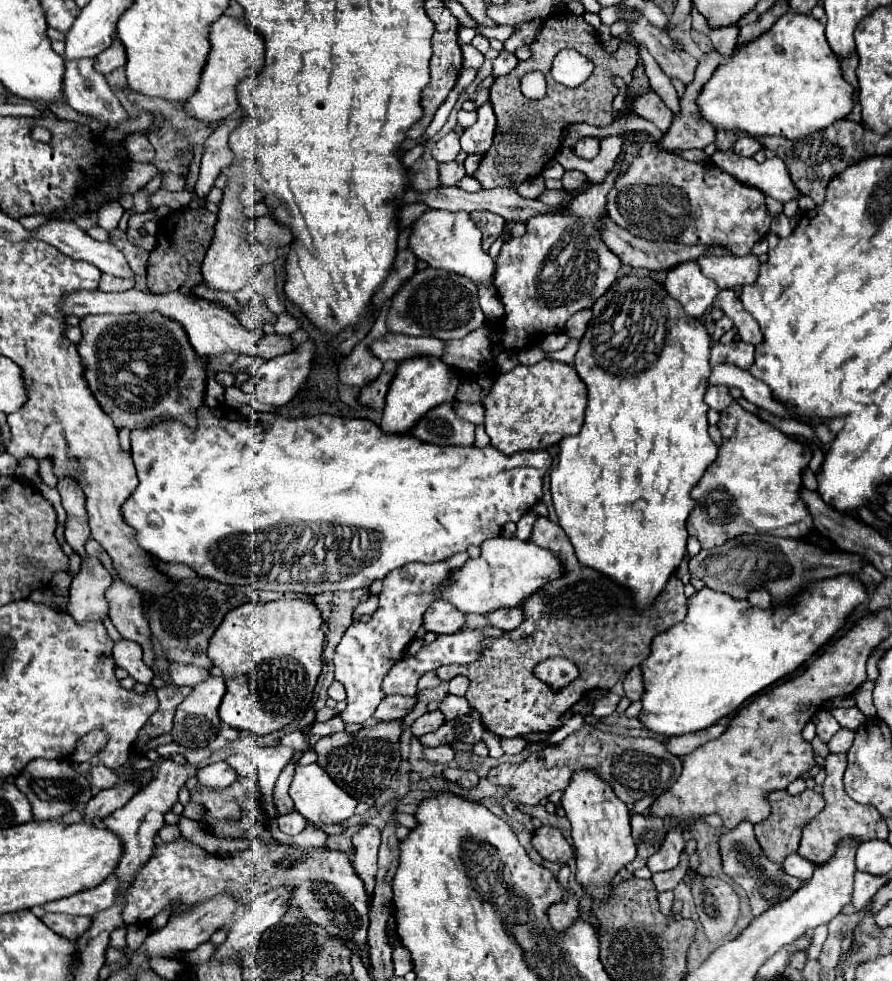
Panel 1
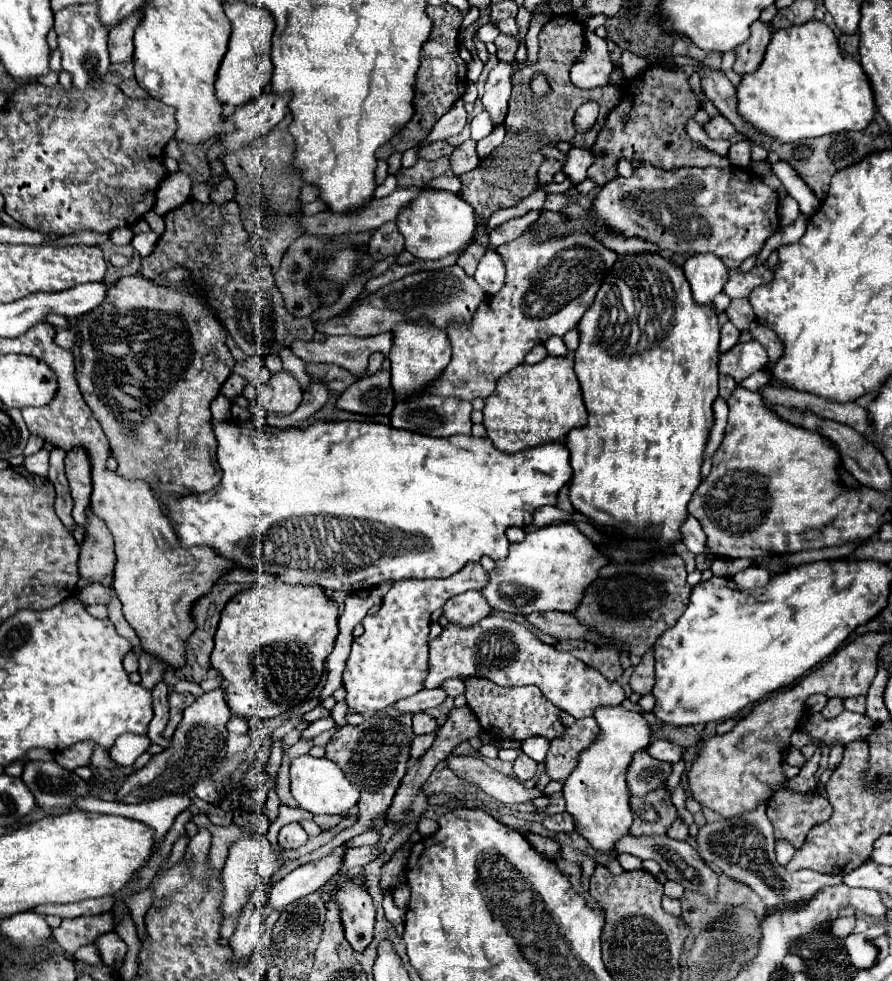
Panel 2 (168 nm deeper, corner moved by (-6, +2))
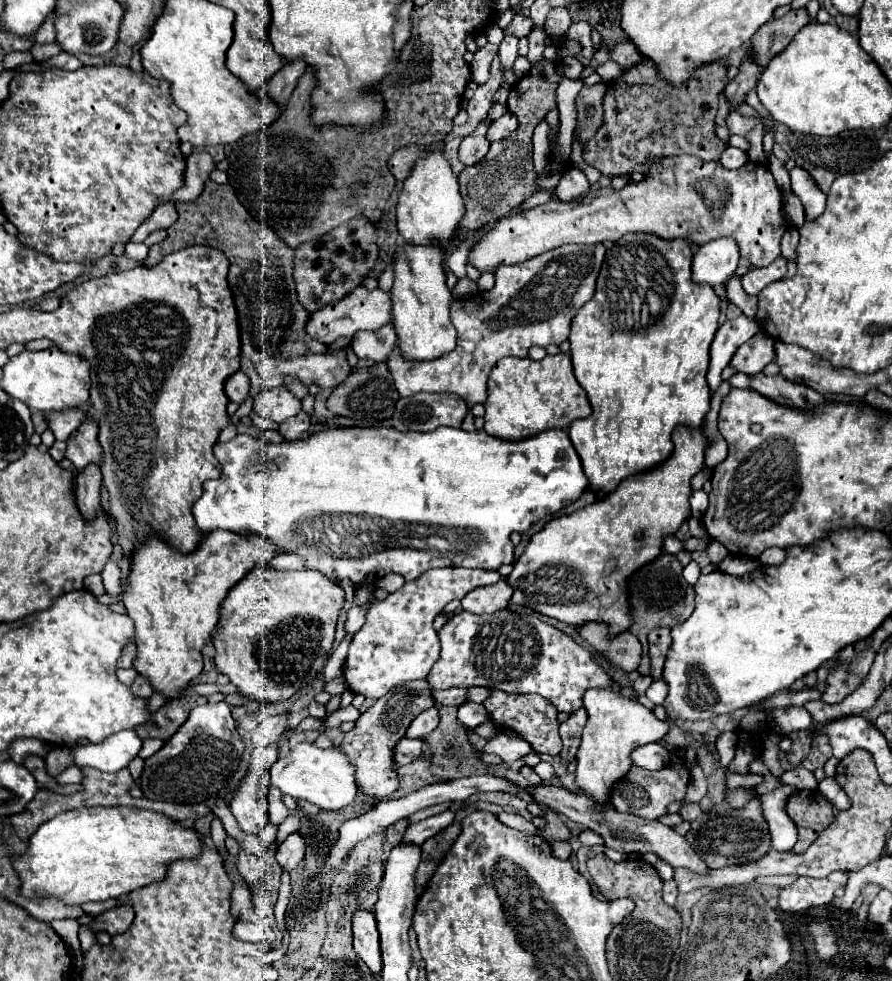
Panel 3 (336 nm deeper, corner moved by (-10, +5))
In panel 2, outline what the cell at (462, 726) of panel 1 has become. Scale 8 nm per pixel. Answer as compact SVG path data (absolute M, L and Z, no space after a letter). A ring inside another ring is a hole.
M424 734L424 736L414 736L414 740L412 740L412 746L410 746L410 756L412 758L420 758L420 756L424 756L424 752L432 746L432 742L434 742L434 734Z

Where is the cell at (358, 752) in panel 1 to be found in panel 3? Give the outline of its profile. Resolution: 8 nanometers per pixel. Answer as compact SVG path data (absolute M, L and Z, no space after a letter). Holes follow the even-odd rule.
M412 681L408 685L400 685L380 697L366 713L360 715L354 729L344 733L344 741L340 743L340 751L344 751L350 763L356 767L356 785L358 789L372 799L386 799L398 789L398 773L394 763L394 745L404 739L406 729L410 727L412 719L422 713L424 709L432 707L432 691L428 689L426 681Z

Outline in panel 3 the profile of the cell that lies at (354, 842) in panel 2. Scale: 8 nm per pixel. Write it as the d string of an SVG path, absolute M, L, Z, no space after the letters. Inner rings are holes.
M446 802L446 803L441 803L438 805L433 805L433 806L424 808L420 811L414 813L413 815L411 815L409 817L409 823L410 824L417 823L417 822L424 820L430 816L444 812L445 810L447 810L450 807L450 805L451 805L450 802Z

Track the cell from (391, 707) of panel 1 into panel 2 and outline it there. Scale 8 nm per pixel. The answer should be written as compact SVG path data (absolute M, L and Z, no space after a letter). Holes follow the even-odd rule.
M434 688L434 690L420 690L416 696L404 698L404 700L400 700L400 702L394 704L394 706L396 706L400 712L416 714L416 712L424 712L424 710L436 708L436 706L440 706L444 700L446 700L446 692L444 692L442 688Z

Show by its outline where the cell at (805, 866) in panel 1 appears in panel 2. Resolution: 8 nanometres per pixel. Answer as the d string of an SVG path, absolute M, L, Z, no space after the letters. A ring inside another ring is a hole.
M776 842L776 860L780 864L786 864L792 858L792 854L794 854L792 844L788 844L788 842Z

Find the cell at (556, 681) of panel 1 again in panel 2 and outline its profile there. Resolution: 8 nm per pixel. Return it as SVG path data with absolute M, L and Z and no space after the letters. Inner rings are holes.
M496 614L466 628L458 628L450 622L444 626L442 634L430 642L430 670L424 682L425 689L438 688L449 678L463 680L467 677L488 678L499 686L538 686L556 708L574 718L592 716L594 708L618 706L626 698L618 682L606 680L570 652L560 652L554 646L544 644L526 626Z

